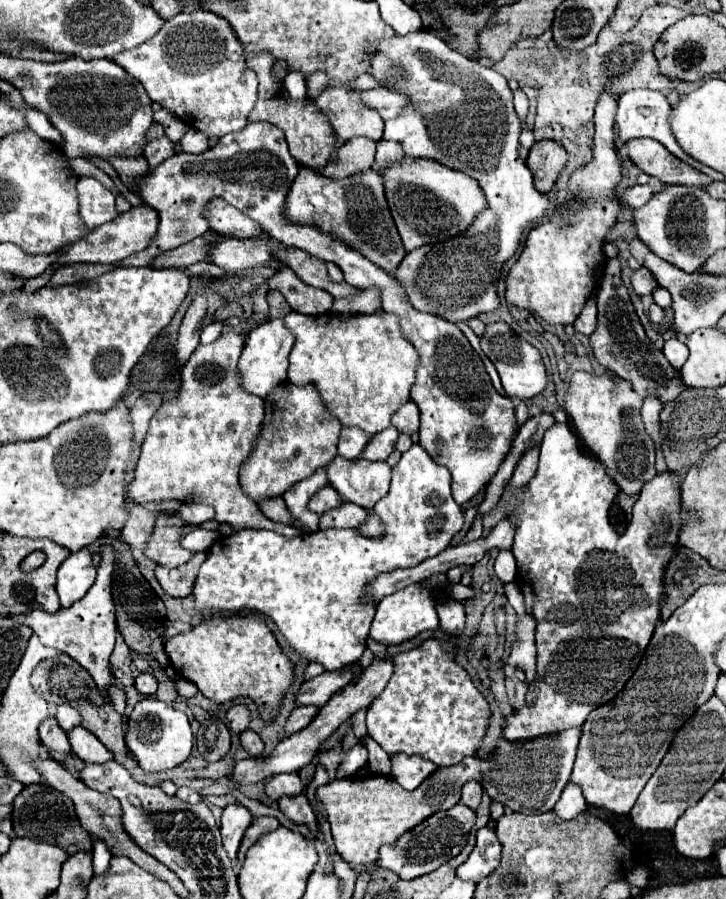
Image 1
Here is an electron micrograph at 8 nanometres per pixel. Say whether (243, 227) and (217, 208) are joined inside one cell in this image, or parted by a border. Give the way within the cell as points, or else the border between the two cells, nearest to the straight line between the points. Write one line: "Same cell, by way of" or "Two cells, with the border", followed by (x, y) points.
Same cell, by way of (225, 213)

